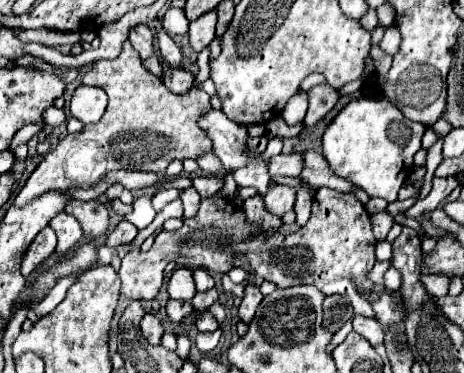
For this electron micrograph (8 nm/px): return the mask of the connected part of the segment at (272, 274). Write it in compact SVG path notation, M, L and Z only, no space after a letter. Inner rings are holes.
M322 187L322 189L316 191L316 199L312 203L312 215L310 215L308 223L302 229L298 229L294 225L292 227L282 225L280 229L274 229L274 231L268 231L268 233L258 233L258 237L254 237L252 241L250 241L250 237L246 237L246 233L248 233L248 223L244 221L244 211L240 207L236 207L234 203L224 201L220 195L212 195L208 199L202 199L198 215L192 217L192 219L184 219L184 225L178 231L160 231L156 235L156 241L154 241L150 251L146 251L146 253L144 251L126 253L122 257L122 267L118 271L122 287L120 287L118 307L114 311L114 319L112 319L112 338L108 341L110 357L113 357L117 352L114 331L116 331L118 321L124 309L126 309L126 305L134 300L154 299L154 295L158 293L158 289L162 285L162 271L164 271L166 263L170 263L170 261L176 261L178 265L188 265L190 269L208 267L208 269L218 271L218 273L226 273L232 265L238 265L238 267L242 267L246 271L254 271L256 275L264 277L266 281L276 283L278 287L292 287L292 285L310 283L310 285L316 285L326 295L334 295L334 293L348 295L350 301L352 301L354 313L374 317L374 309L372 309L370 301L364 297L364 293L368 295L368 293L382 293L384 291L366 277L366 273L376 263L376 257L374 257L376 239L372 235L372 225L370 225L368 211L362 207L362 203L354 195Z

